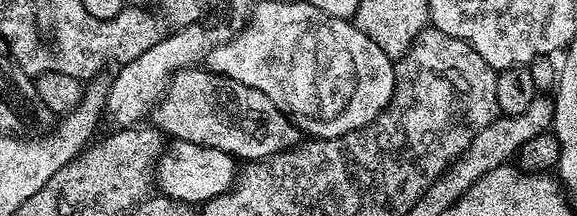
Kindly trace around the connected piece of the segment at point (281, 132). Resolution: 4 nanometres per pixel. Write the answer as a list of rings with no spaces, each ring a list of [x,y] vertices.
[[[206,68],[181,70],[171,77],[167,93],[155,103],[149,118],[164,136],[217,148],[237,160],[272,158],[301,142],[299,127],[279,111],[265,92],[257,92],[257,88],[249,88],[224,74],[213,74]]]

